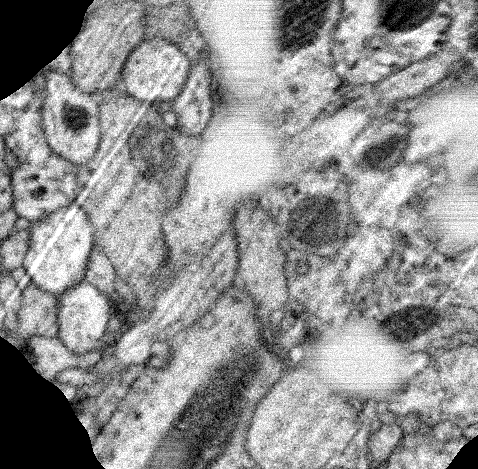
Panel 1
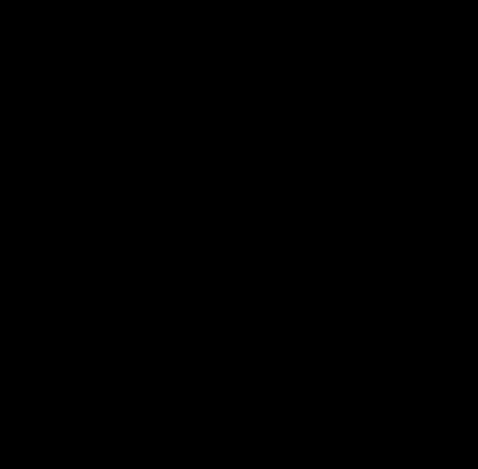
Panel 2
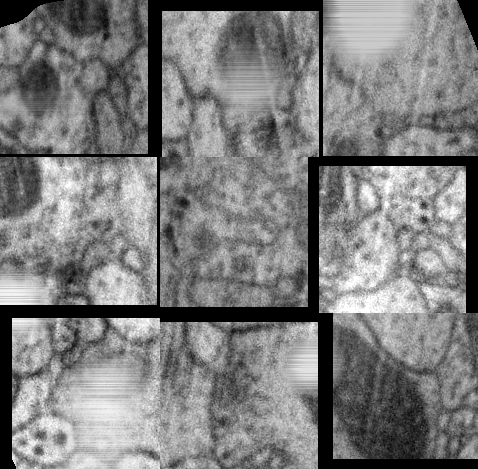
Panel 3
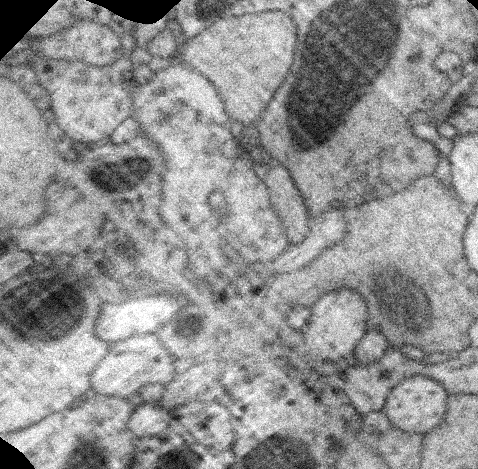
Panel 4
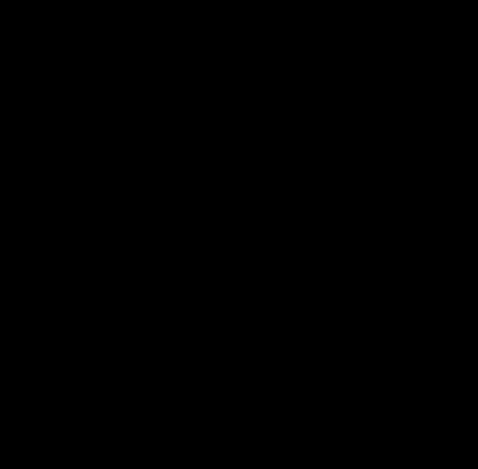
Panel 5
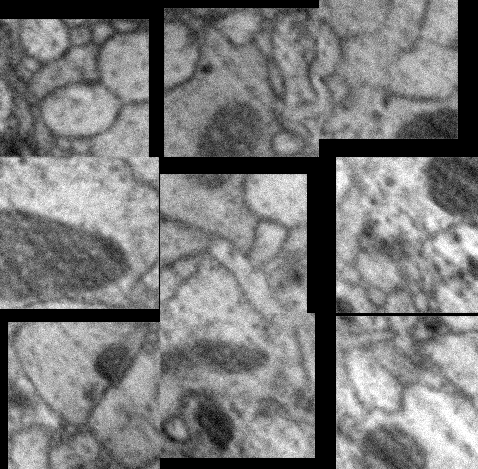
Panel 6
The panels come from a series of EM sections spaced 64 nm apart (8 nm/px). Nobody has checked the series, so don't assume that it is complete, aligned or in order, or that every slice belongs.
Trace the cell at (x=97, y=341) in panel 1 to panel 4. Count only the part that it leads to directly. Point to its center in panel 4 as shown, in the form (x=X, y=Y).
(x=476, y=161)

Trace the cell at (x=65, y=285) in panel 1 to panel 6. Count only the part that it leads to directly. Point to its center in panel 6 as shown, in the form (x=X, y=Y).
(x=140, y=67)

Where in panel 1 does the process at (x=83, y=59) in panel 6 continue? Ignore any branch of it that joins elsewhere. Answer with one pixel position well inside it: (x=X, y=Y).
(x=37, y=315)

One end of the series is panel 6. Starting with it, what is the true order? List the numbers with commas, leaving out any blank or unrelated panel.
6, 4, 3, 1

